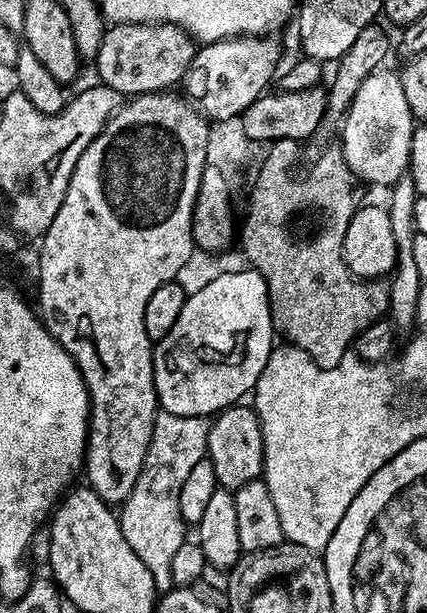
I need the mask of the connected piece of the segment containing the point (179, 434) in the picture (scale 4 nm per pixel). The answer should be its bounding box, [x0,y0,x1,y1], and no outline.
[119,411,209,590]

